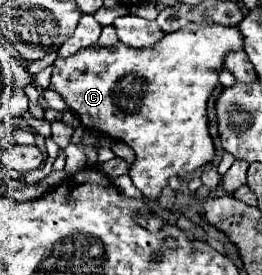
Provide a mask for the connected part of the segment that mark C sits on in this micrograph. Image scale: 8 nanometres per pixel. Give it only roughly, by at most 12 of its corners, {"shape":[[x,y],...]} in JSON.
{"shape":[[238,27],[56,59],[50,89],[136,153],[156,201],[212,161],[206,103]]}

